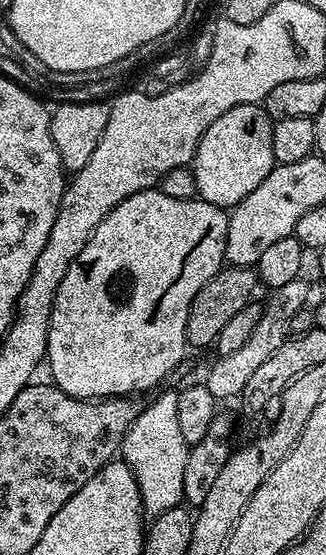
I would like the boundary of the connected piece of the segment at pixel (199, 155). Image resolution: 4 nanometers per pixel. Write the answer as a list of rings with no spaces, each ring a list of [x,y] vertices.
[[[243,102],[230,108],[230,112],[222,112],[222,116],[206,128],[190,163],[196,193],[201,200],[221,208],[231,208],[266,180],[272,167],[277,165],[274,148],[270,148],[272,124],[273,119],[268,117],[263,105]]]

